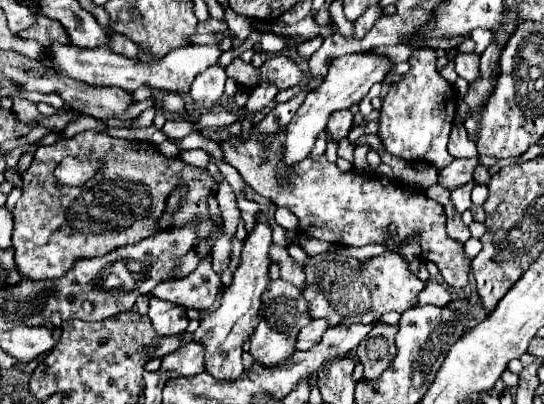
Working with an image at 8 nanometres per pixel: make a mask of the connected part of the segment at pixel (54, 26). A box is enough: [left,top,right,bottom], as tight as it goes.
[18,16,70,46]

